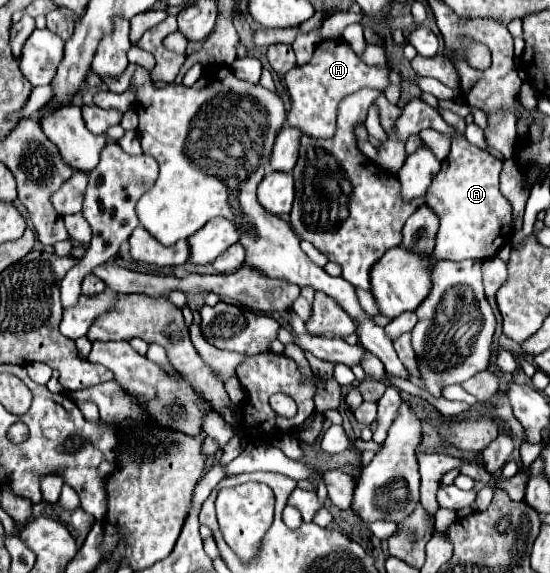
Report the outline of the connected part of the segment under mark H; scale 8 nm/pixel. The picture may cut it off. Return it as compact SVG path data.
M329 38L315 48L315 54L307 66L289 70L285 74L285 82L291 94L287 124L313 138L331 138L337 128L335 120L339 102L347 94L353 94L365 86L379 88L383 92L389 84L389 68L371 68L355 56L355 52L343 38Z

